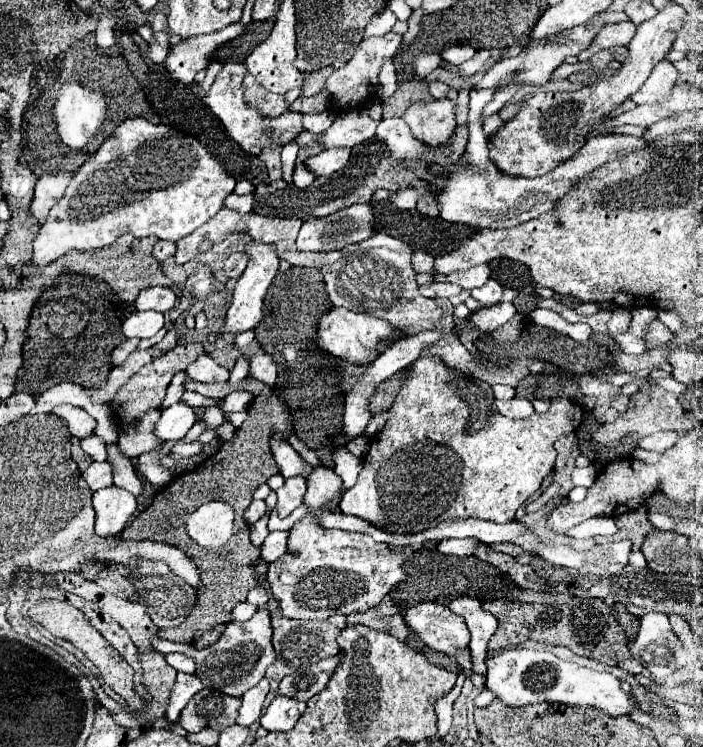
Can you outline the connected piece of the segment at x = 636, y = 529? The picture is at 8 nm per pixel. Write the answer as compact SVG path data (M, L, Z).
M643 511L625 513L625 515L617 517L615 523L619 527L619 537L631 539L633 541L633 549L639 549L643 539L645 539L645 535L653 529L653 525L647 519L647 513L643 513Z

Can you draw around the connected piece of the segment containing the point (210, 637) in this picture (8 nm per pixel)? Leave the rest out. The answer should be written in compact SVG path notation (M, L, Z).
M209 629L209 631L197 631L195 637L193 637L193 647L195 649L207 649L211 645L215 645L219 641L221 633L215 631L215 629Z

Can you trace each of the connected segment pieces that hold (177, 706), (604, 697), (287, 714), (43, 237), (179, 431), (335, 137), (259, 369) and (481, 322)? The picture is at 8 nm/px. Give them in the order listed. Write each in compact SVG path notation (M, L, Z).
M179 673L171 699L169 699L169 709L167 709L167 719L171 723L175 723L181 715L181 711L185 709L185 705L189 703L189 699L193 695L197 695L203 689L201 679L197 679L195 675L187 675L187 673Z
M505 649L487 659L489 675L487 689L499 699L505 701L507 707L523 707L529 703L561 703L567 707L581 709L599 709L611 717L631 715L641 709L641 705L621 689L621 683L615 675L581 667L577 663L559 659L551 651L535 651L535 649Z
M277 695L267 711L261 717L261 727L267 731L289 731L295 727L297 719L305 713L305 703L297 699L289 699L283 695Z
M133 117L123 121L115 133L95 151L95 155L73 173L63 199L51 209L47 221L41 225L41 231L35 237L33 263L43 267L71 249L89 251L105 247L115 243L115 239L125 233L131 233L133 237L155 235L159 239L177 243L205 221L213 219L233 189L235 179L225 173L225 169L197 139L163 123L153 125L141 117Z
M179 401L161 411L161 419L155 425L155 433L163 441L177 441L185 437L185 433L193 427L193 423L195 423L195 409Z
M351 109L351 111L343 111L341 115L337 115L335 123L323 133L321 139L303 131L297 135L297 141L301 143L301 147L317 141L325 149L329 149L329 147L349 147L351 149L351 147L371 139L375 135L375 129L379 123L381 123L381 119L371 119L365 113L365 109Z
M261 347L251 349L245 357L249 361L249 373L251 373L251 377L255 377L257 381L261 381L261 383L271 387L275 383L275 379L277 379L275 359L269 353L265 353Z
M497 303L493 307L487 307L487 309L479 309L475 313L469 315L469 321L485 331L485 333L491 333L495 331L497 327L501 327L503 323L507 323L511 317L515 315L515 307L513 303Z

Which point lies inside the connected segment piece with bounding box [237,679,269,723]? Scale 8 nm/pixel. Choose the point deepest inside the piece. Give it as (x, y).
(249, 712)

